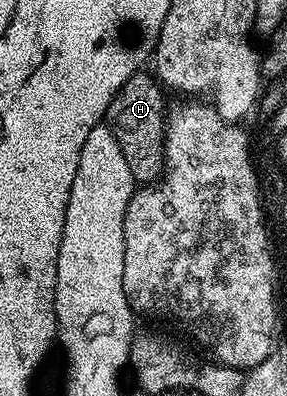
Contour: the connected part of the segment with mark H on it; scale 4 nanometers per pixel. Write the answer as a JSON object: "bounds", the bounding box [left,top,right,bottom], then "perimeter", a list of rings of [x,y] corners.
{"bounds":[107,69,166,185],"perimeter":[[[142,69],[125,82],[123,89],[119,89],[111,101],[107,116],[134,180],[141,185],[149,185],[160,179],[165,169],[166,92],[162,84],[147,72]]]}

